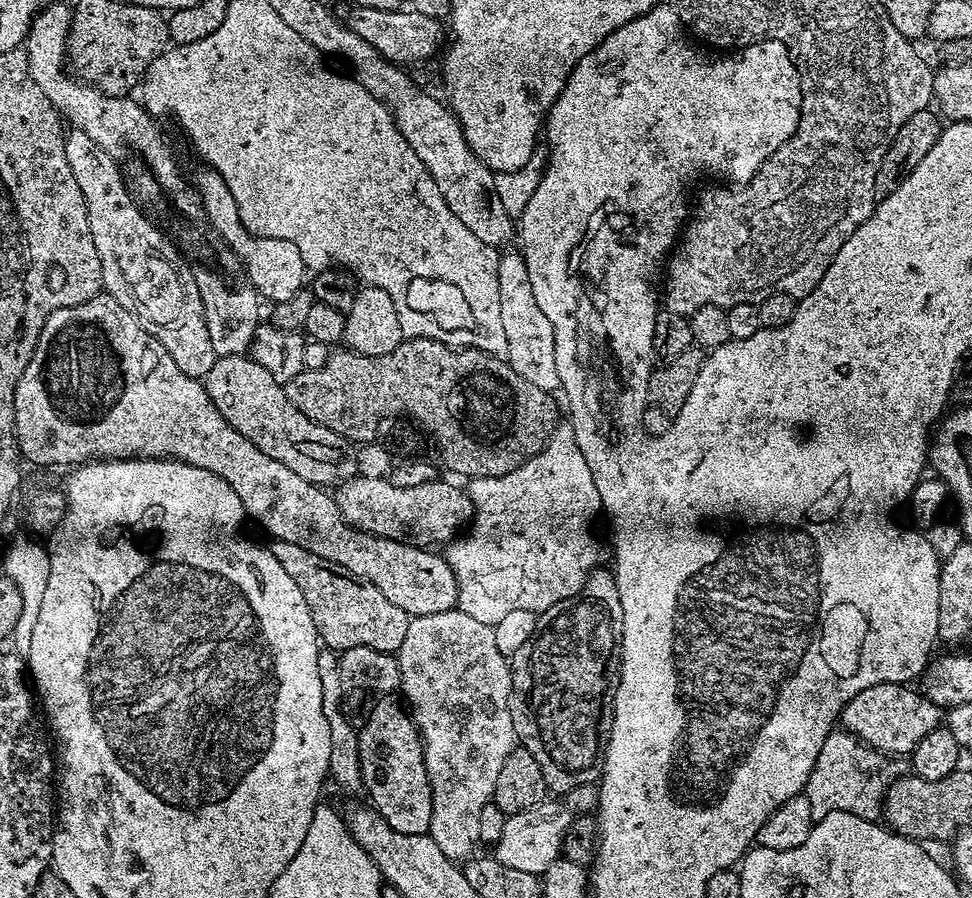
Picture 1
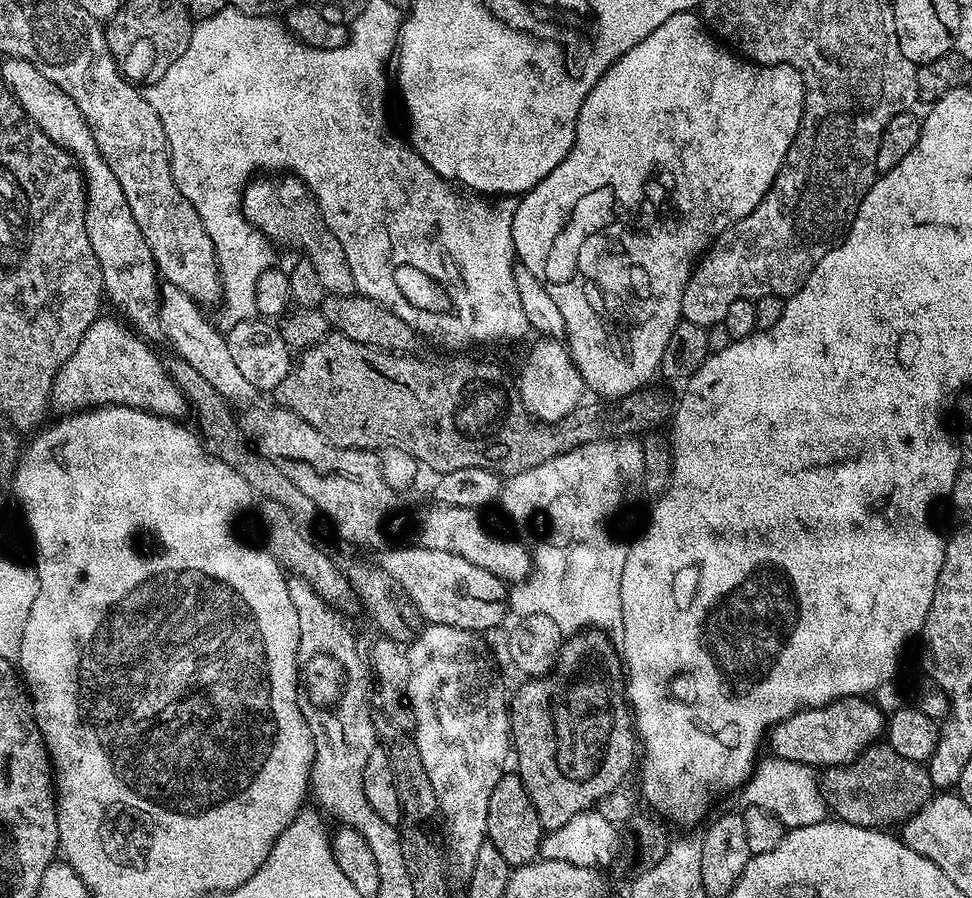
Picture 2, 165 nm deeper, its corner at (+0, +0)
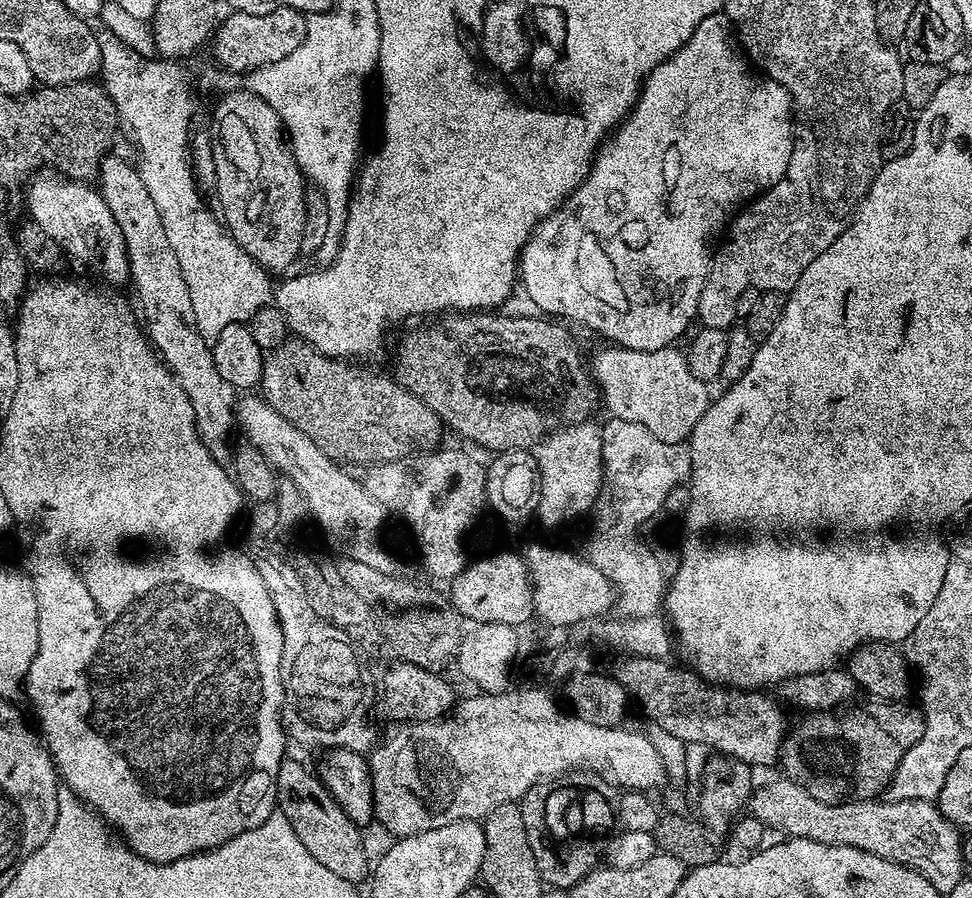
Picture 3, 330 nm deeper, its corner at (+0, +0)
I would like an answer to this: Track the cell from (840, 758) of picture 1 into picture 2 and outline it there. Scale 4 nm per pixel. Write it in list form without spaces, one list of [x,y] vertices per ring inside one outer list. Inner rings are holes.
[[[775,758],[761,759],[752,772],[751,778],[744,783],[742,795],[744,804],[750,808],[761,808],[780,819],[785,829],[814,826],[829,815],[828,805],[820,793],[820,776],[810,764],[799,764]]]

